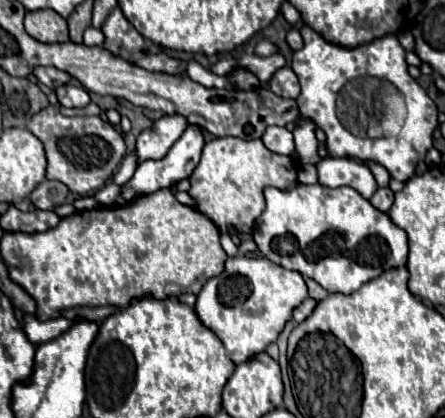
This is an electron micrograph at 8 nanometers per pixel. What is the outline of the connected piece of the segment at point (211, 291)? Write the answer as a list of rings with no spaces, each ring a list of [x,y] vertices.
[[[234,256],[226,260],[226,268],[222,274],[210,278],[204,284],[204,288],[198,294],[194,310],[200,322],[206,328],[214,330],[216,336],[222,340],[230,360],[234,364],[240,364],[240,362],[250,360],[250,356],[264,352],[270,342],[276,342],[278,334],[284,330],[284,324],[292,318],[292,310],[300,306],[306,298],[308,298],[308,290],[300,272],[286,270],[262,256]]]

